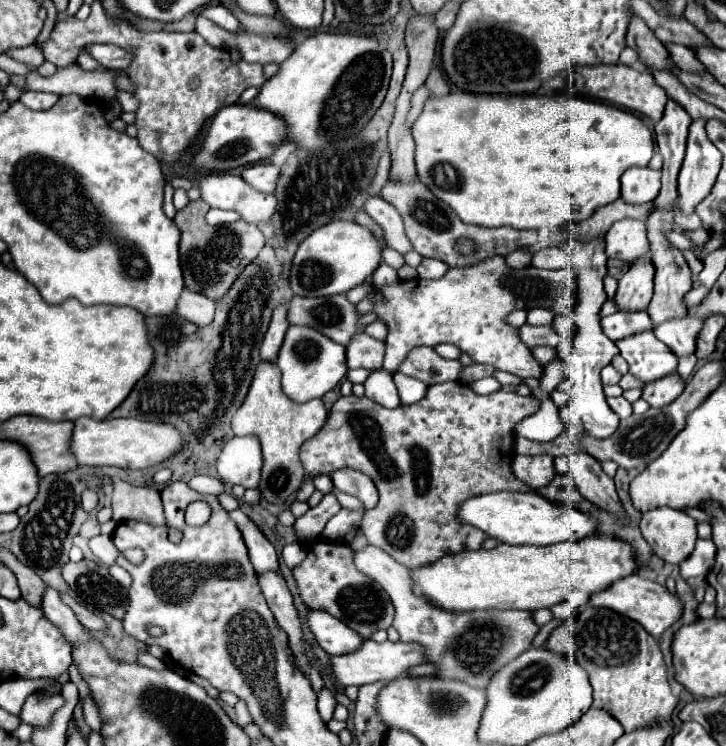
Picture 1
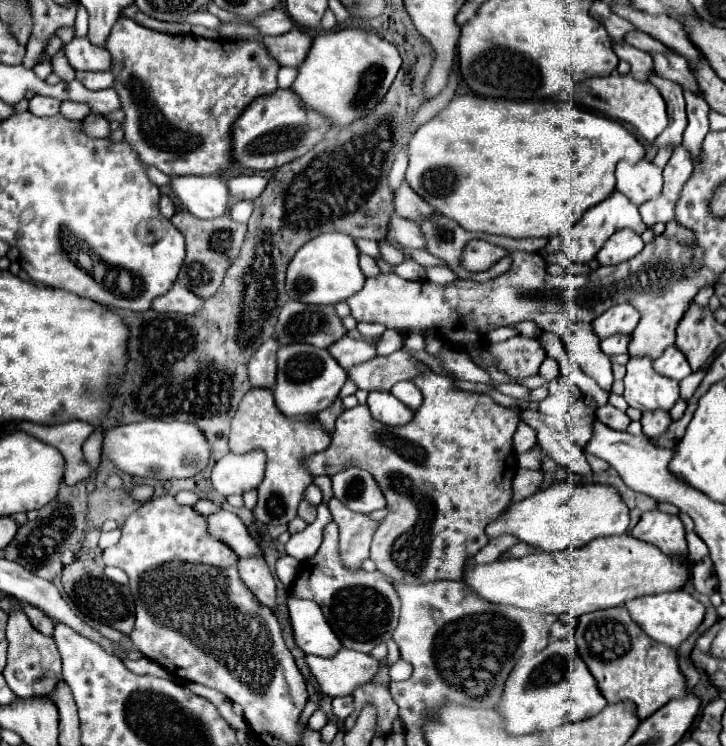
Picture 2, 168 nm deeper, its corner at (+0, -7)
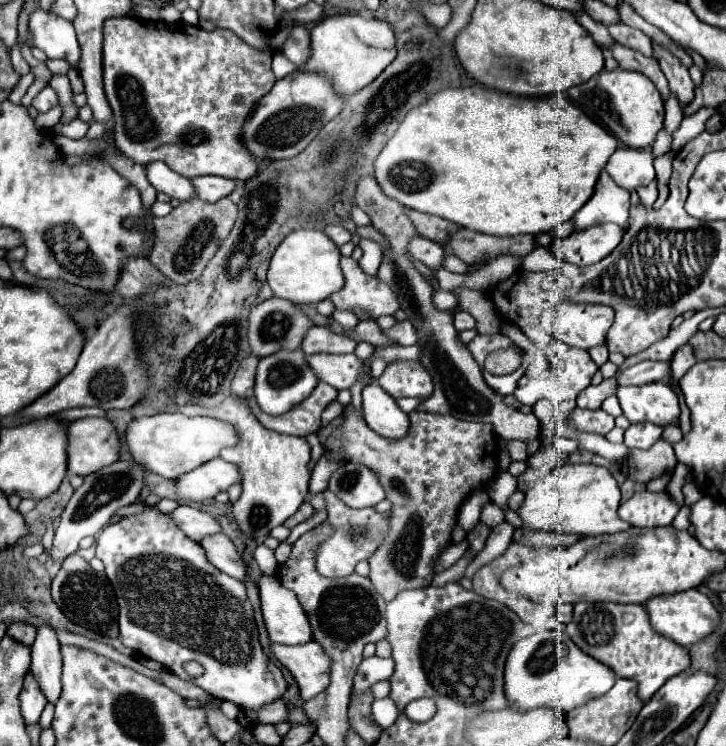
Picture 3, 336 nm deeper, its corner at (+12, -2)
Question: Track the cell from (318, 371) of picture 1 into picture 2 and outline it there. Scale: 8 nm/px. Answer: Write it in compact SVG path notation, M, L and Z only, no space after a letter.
M288 344L288 348L278 350L278 378L274 386L276 406L290 418L318 414L336 400L346 380L348 374L332 356L328 356L328 350L312 348L308 344Z

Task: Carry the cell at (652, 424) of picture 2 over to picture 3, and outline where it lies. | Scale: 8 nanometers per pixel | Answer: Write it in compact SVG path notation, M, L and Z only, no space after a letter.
M654 423L630 425L624 433L624 445L630 449L648 449L660 439L660 435L662 435L662 429L654 427Z

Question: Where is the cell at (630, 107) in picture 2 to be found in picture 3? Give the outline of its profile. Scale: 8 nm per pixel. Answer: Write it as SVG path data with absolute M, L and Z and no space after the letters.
M602 71L590 81L572 87L566 93L588 117L600 121L626 147L642 149L652 145L658 131L664 127L664 101L656 85L638 71Z

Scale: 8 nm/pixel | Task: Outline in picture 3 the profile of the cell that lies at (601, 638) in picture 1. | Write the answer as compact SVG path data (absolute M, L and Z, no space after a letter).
M576 603L566 633L582 651L612 667L618 677L634 679L642 701L648 701L670 677L690 667L688 649L654 631L644 605Z

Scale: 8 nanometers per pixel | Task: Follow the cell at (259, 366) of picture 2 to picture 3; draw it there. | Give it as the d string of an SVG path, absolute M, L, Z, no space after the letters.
M250 355L240 363L240 367L232 379L232 393L234 395L238 395L238 397L252 397L254 395L256 367L258 367L256 355Z

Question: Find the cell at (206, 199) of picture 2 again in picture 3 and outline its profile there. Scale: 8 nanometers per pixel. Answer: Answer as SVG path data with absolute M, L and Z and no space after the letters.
M152 161L146 165L146 177L156 187L156 191L162 191L178 201L190 201L194 197L192 181L174 173L166 163Z

